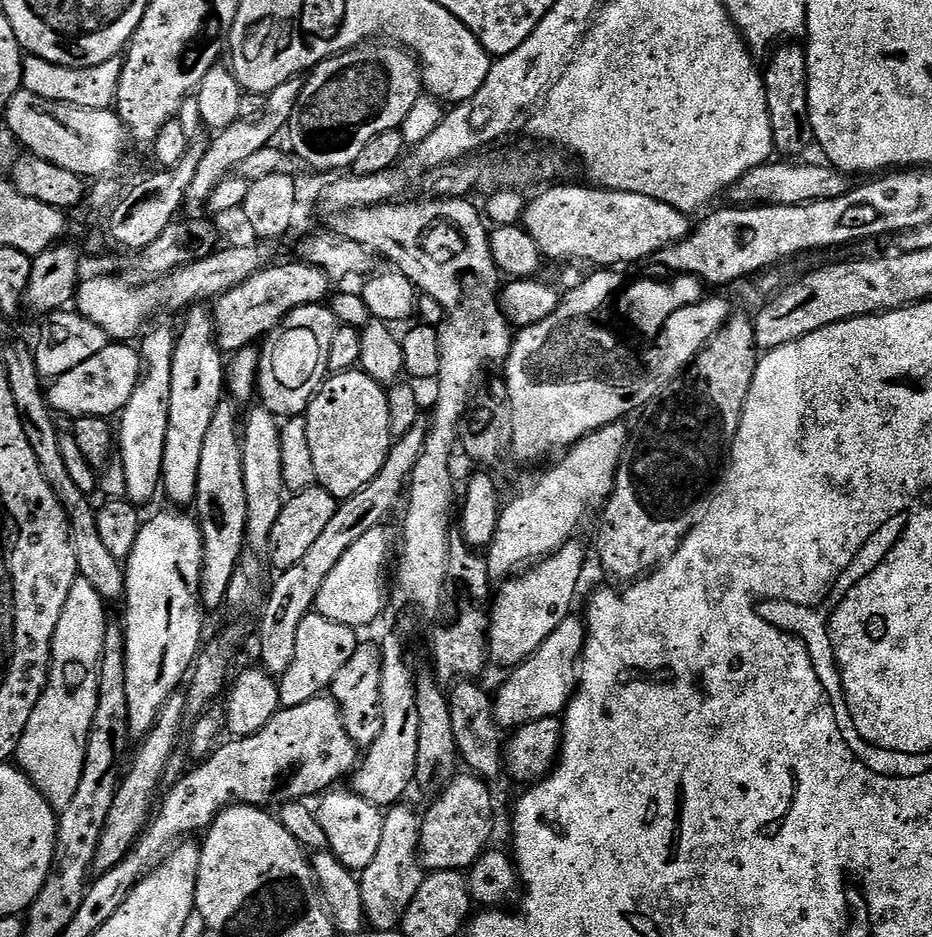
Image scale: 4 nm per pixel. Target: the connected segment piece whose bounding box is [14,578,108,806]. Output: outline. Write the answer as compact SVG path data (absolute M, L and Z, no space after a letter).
M78 578L70 586L66 604L58 618L52 639L52 663L48 665L48 684L30 714L30 720L16 745L14 760L30 777L33 786L53 805L70 802L82 778L84 741L94 722L98 702L100 655L104 645L106 601L90 582Z

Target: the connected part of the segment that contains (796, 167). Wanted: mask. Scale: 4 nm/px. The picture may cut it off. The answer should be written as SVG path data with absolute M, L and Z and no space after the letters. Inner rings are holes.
M769 162L759 164L754 170L742 174L738 182L734 182L728 188L727 199L736 206L763 206L765 204L777 204L778 206L798 206L810 202L822 202L842 198L842 194L851 192L854 187L853 177L847 172L841 172L839 168L820 164L796 164L800 162L784 162L788 164L776 164Z

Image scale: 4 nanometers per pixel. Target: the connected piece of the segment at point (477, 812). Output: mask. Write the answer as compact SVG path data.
M458 772L440 795L431 801L432 806L421 817L419 832L419 860L425 871L465 871L484 854L488 846L486 844L496 832L496 813L494 814L494 802L489 788L487 781L481 777L469 772Z

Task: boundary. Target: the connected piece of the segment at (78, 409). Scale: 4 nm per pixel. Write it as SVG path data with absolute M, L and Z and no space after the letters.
M110 342L94 358L86 358L74 370L55 377L47 385L48 407L53 413L61 412L69 418L77 417L115 417L130 402L130 394L136 388L142 375L140 353L131 343Z

